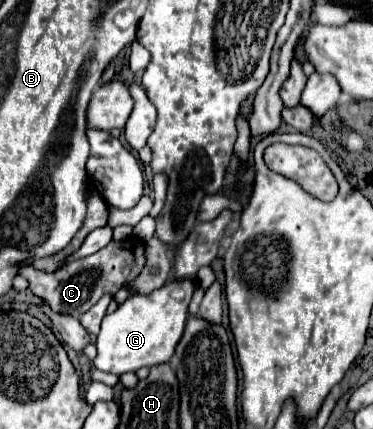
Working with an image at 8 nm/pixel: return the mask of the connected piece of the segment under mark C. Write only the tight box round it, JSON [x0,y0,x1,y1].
[18,236,146,316]

